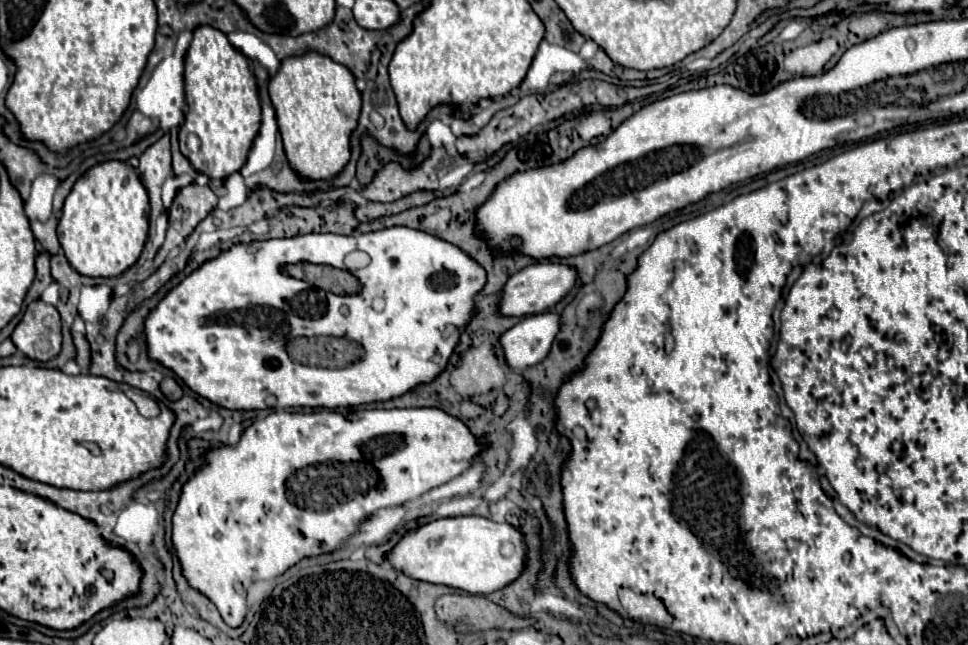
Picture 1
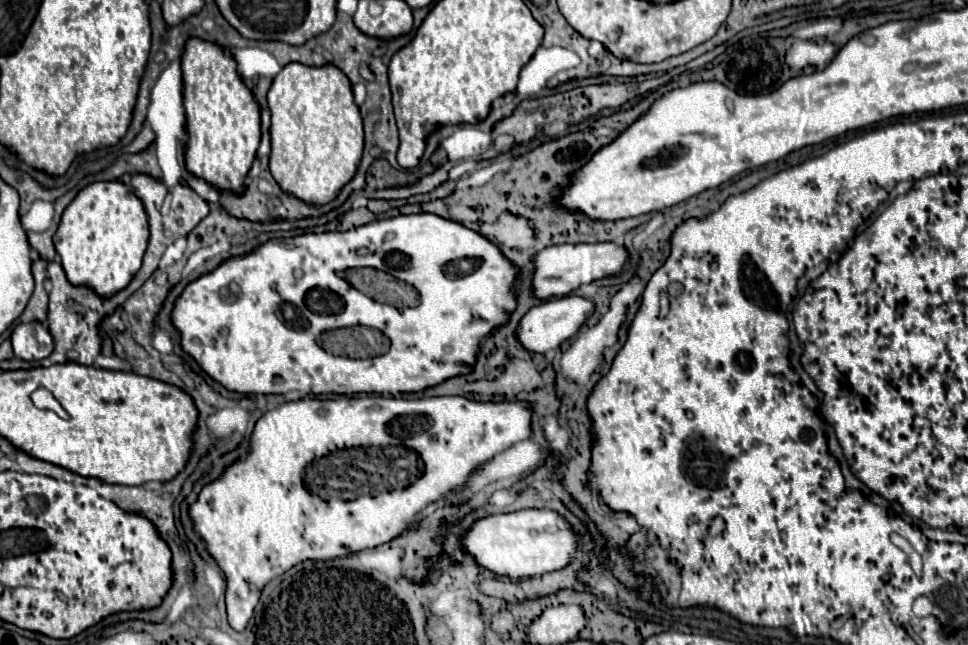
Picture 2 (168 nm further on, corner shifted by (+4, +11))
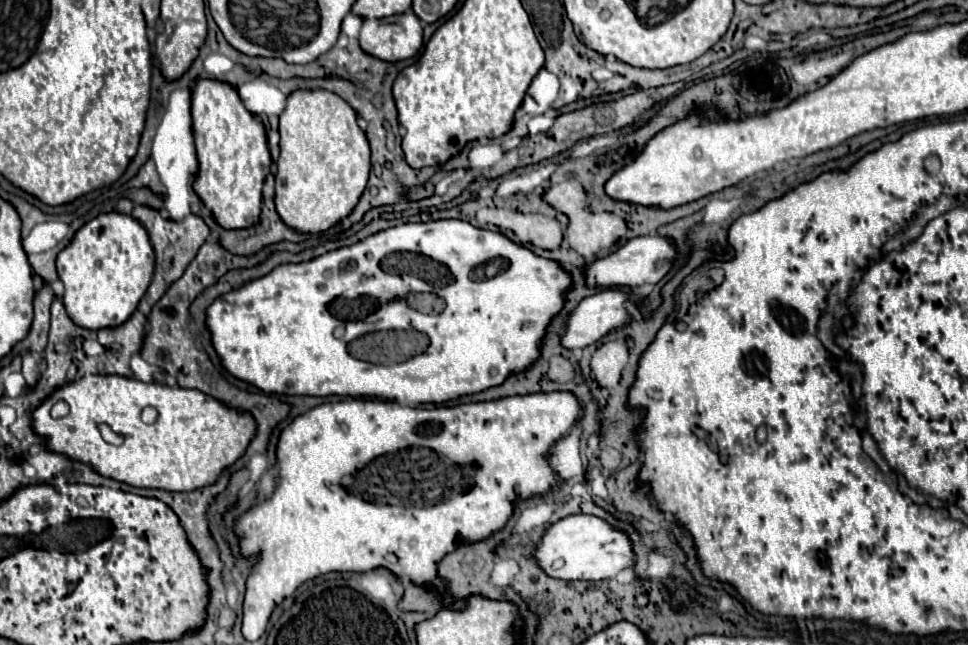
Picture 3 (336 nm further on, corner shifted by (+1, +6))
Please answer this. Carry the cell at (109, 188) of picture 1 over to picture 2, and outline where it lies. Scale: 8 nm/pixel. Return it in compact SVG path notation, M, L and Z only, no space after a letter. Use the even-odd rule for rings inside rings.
M97 182L83 188L63 212L53 238L67 280L73 286L89 286L101 298L123 290L141 268L147 250L149 226L141 200L121 182Z

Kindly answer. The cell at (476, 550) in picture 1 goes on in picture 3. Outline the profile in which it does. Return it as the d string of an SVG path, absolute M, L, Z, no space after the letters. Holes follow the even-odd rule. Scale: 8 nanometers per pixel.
M568 515L552 523L534 545L534 559L538 567L554 579L612 579L618 571L634 565L634 555L628 537L612 529L606 521L592 515Z

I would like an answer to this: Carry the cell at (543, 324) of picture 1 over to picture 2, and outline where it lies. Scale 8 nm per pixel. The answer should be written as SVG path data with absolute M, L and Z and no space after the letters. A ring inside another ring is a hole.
M565 296L565 298L557 298L557 300L549 300L549 302L543 302L535 308L531 308L519 328L517 328L517 336L521 340L521 344L531 350L531 352L539 352L539 354L547 354L555 348L559 348L565 340L569 340L571 336L577 334L577 330L587 322L587 318L595 312L595 302L589 300L589 298L583 298L583 296Z

